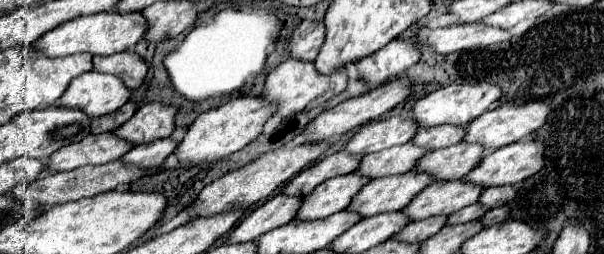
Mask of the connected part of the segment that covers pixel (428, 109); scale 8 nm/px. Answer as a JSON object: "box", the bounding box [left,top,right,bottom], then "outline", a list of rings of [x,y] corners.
{"box":[413,83,503,127],"outline":[[[477,83],[477,85],[447,85],[441,87],[427,97],[419,99],[413,107],[413,117],[421,127],[437,127],[437,125],[467,125],[475,117],[483,115],[495,101],[499,101],[503,95],[499,85],[491,83]]]}

